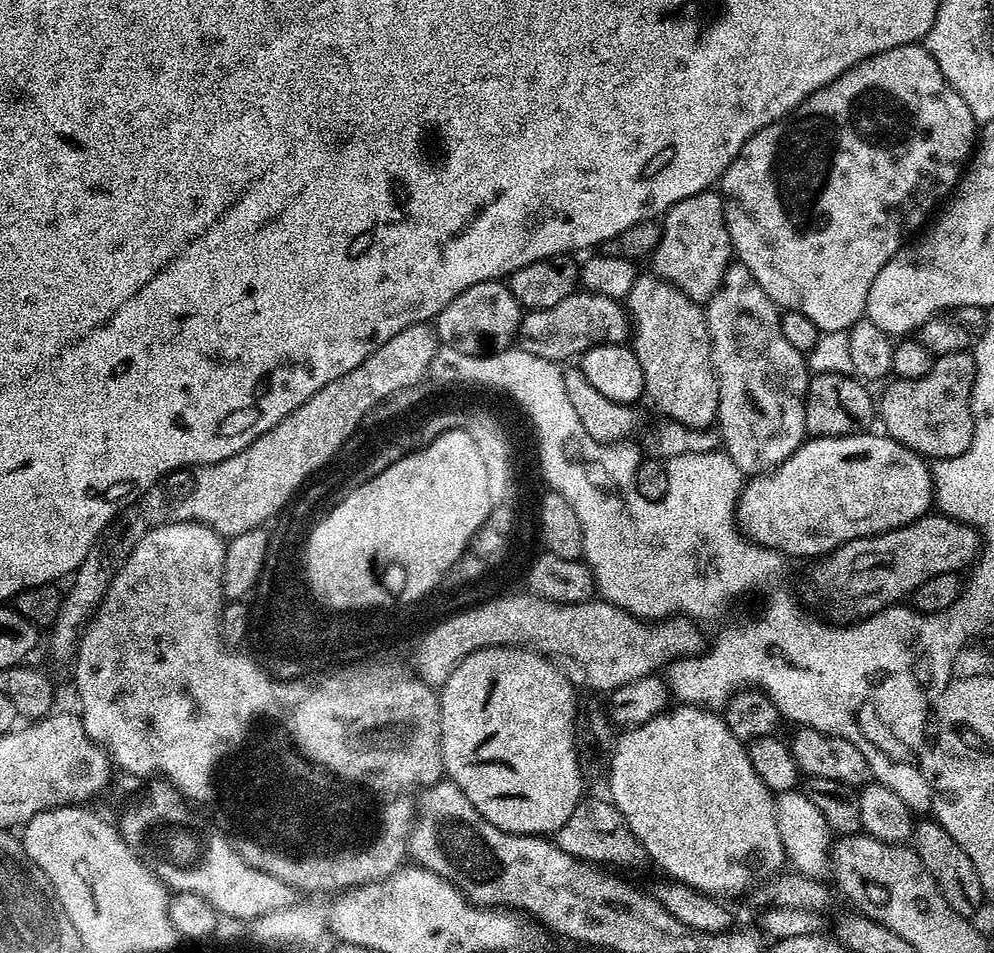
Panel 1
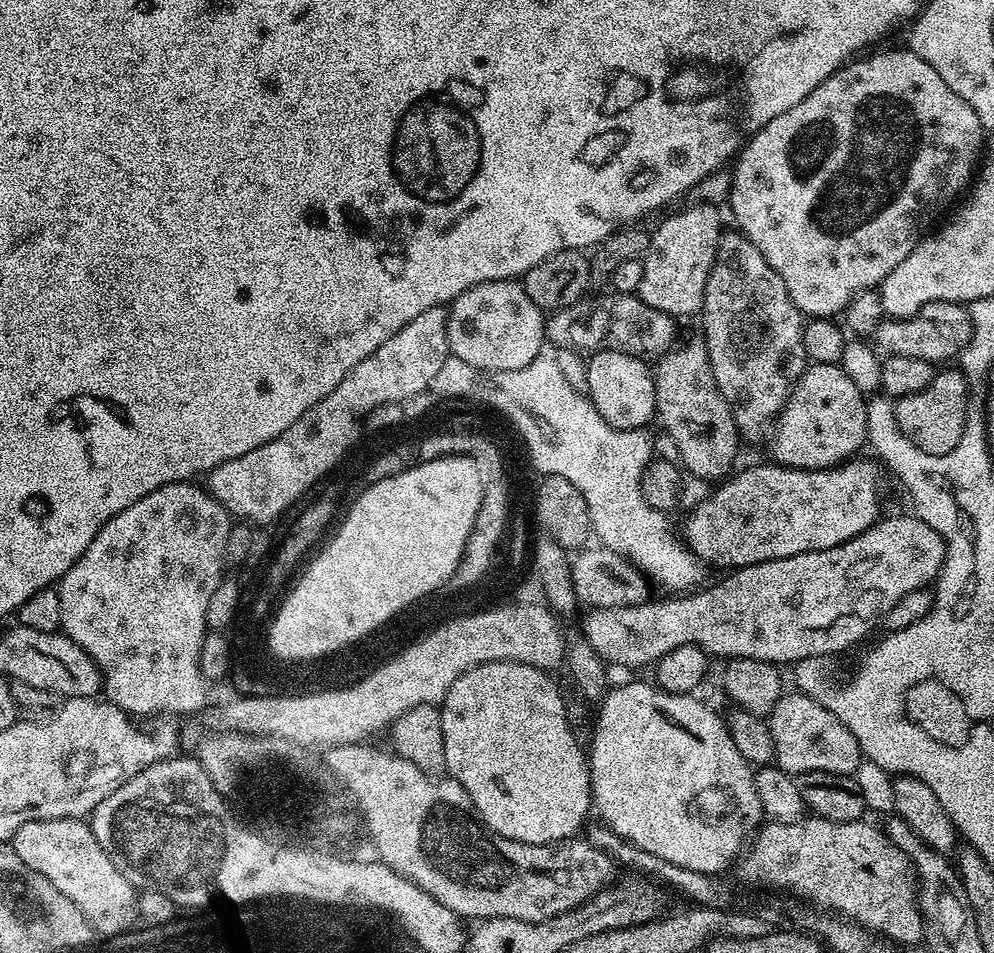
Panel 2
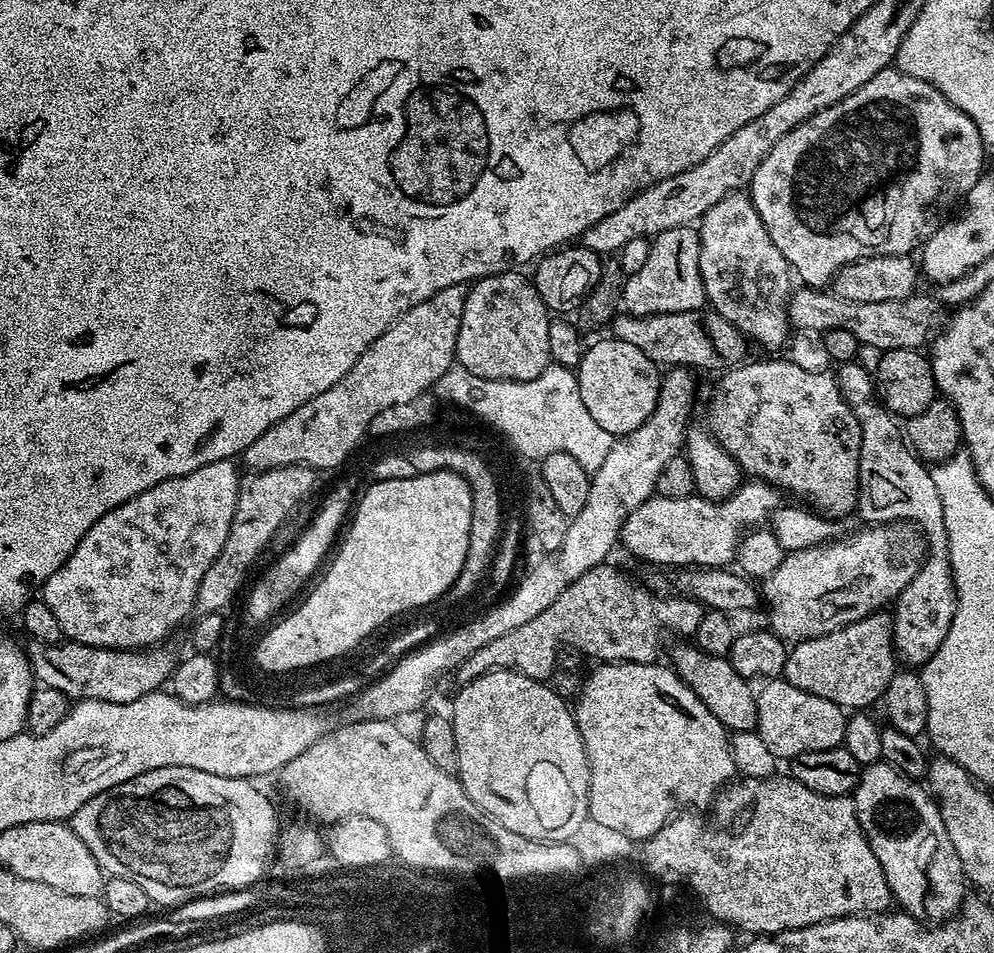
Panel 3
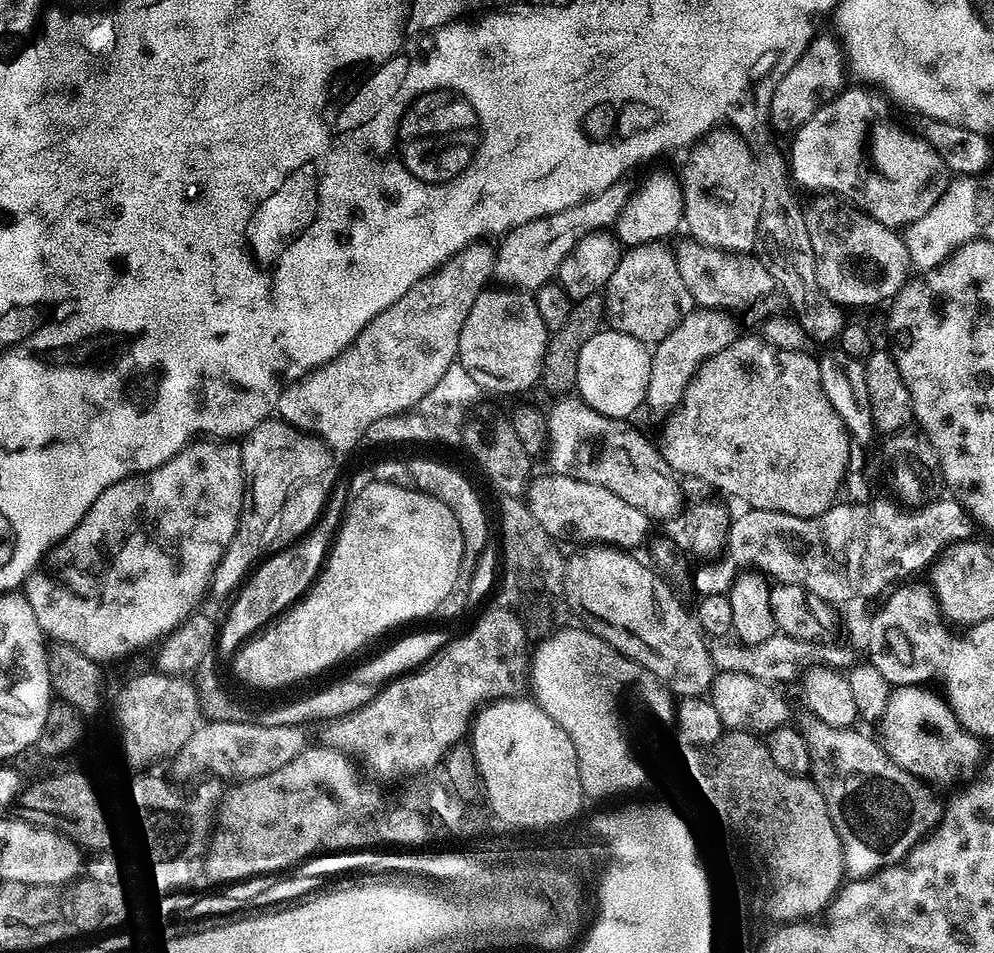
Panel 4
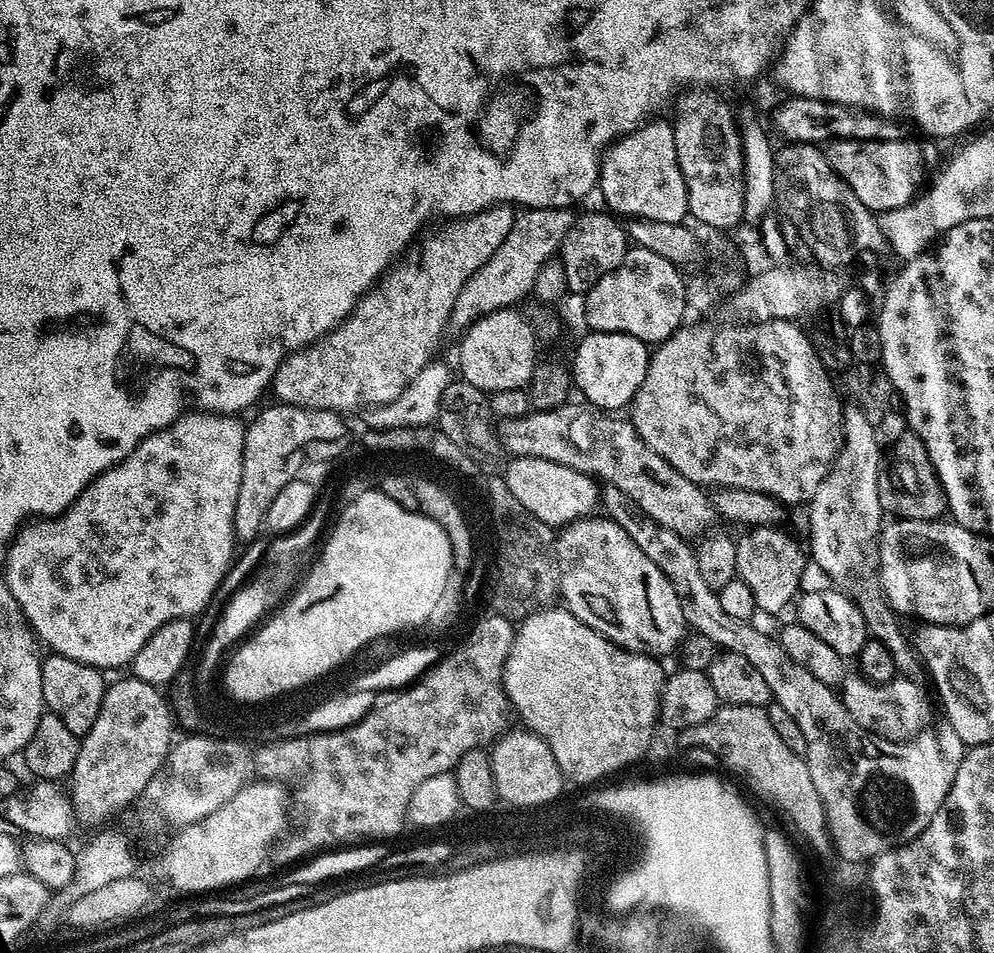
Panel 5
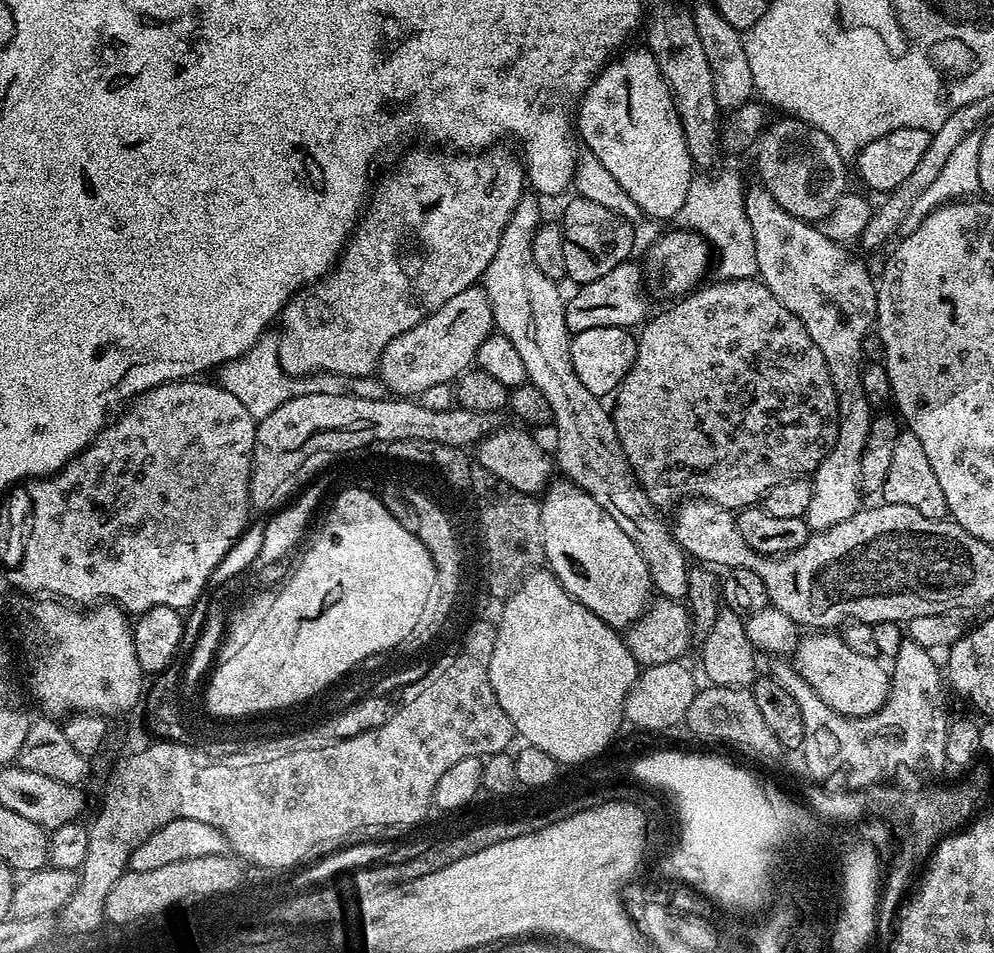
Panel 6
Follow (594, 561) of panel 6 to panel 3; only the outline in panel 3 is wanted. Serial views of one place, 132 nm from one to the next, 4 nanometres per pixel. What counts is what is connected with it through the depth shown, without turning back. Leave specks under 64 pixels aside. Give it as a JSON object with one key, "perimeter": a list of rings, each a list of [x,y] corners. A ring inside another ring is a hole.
{"perimeter":[[[680,642],[672,652],[671,667],[680,681],[697,696],[710,710],[721,729],[729,728],[729,733],[751,732],[756,726],[756,699],[753,686],[731,668],[731,663],[723,656],[707,656],[692,642]]]}

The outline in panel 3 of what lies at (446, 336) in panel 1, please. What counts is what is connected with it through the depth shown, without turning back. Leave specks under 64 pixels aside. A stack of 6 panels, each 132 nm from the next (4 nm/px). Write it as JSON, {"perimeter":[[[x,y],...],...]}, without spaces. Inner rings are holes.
{"perimeter":[[[509,270],[507,272],[495,272],[493,276],[482,276],[468,288],[468,297],[462,310],[462,322],[458,326],[458,338],[456,339],[455,363],[460,368],[470,370],[470,374],[478,380],[513,380],[514,382],[526,382],[530,378],[538,378],[542,370],[550,366],[550,334],[548,333],[548,322],[550,313],[547,306],[542,302],[542,298],[536,293],[535,283],[524,276],[519,276],[519,271]]]}

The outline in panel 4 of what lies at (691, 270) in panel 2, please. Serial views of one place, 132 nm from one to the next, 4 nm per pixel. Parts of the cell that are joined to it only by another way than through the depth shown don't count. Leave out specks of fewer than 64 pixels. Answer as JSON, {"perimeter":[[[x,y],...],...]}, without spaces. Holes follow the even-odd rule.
{"perimeter":[[[657,242],[629,247],[621,255],[602,292],[607,327],[630,334],[630,338],[638,338],[649,346],[666,338],[666,334],[670,334],[670,330],[694,308],[690,290],[686,290],[686,282],[682,282],[682,274],[678,272],[675,251],[668,246]]]}

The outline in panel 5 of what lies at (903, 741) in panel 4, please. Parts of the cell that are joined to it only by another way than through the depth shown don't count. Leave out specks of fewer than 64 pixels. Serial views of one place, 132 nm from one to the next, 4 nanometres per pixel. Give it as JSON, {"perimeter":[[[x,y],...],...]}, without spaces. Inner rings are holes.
{"perimeter":[[[859,674],[845,675],[842,681],[842,699],[850,718],[858,722],[867,732],[878,734],[887,740],[907,741],[913,737],[921,735],[929,726],[928,719],[932,716],[932,704],[928,701],[928,696],[924,693],[924,688],[920,684],[915,684],[912,678],[897,678],[891,680],[889,684],[872,684],[866,677]]]}

